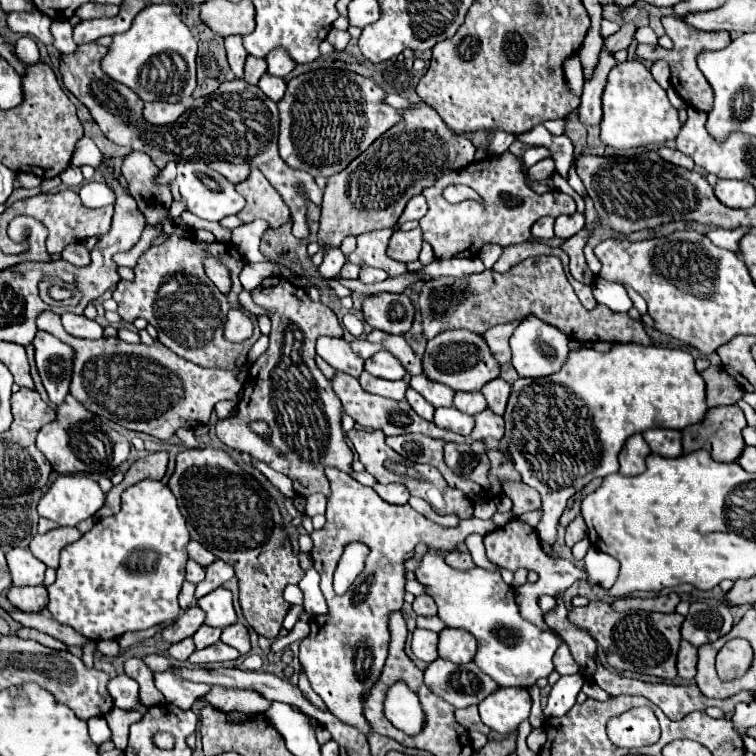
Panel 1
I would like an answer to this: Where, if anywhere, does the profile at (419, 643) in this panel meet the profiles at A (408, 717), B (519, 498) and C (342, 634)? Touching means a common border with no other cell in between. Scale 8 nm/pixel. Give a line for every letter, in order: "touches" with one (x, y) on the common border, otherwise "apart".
A: apart
B: apart
C: apart

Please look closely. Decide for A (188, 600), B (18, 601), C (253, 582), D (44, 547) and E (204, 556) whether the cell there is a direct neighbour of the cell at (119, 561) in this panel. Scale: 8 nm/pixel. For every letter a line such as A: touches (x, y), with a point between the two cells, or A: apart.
A: touches (178, 596)
B: touches (48, 599)
C: touches (180, 510)
D: touches (63, 548)
E: touches (187, 550)

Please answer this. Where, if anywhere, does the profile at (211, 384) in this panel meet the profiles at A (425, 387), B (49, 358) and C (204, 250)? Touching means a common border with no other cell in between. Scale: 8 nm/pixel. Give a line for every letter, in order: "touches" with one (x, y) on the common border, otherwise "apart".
A: apart
B: touches (67, 345)
C: touches (193, 361)

